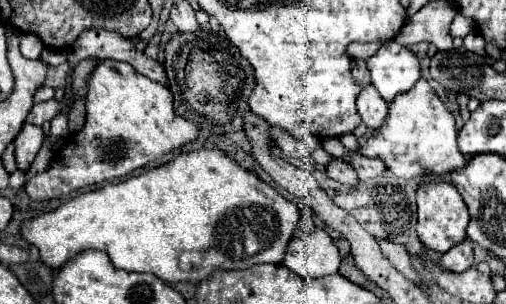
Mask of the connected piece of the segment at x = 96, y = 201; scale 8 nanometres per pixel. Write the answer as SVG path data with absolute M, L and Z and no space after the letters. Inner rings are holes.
M214 148L214 150L192 150L186 154L178 154L172 162L162 164L158 168L152 168L148 172L142 172L140 176L132 176L130 180L124 180L118 184L106 184L100 190L82 192L76 198L68 200L66 204L60 204L56 210L22 222L20 234L26 242L34 244L40 250L40 260L52 270L62 268L68 262L68 258L74 258L78 252L94 248L94 250L106 252L116 268L122 268L128 272L150 272L164 282L200 282L200 280L208 280L214 270L244 270L244 268L250 268L250 266L262 264L262 262L280 264L284 258L286 246L294 236L298 220L300 220L300 212L298 212L298 206L294 202L288 202L286 198L282 198L272 186L262 182L256 174L242 170L234 160L230 160L226 154L222 154L218 148Z

